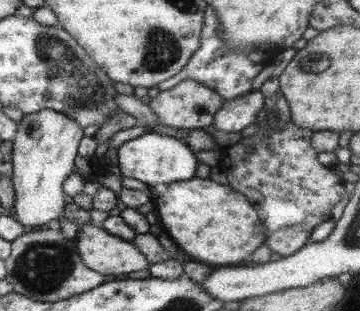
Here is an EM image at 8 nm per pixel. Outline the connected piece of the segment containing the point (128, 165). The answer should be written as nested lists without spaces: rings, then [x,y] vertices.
[[[145,132],[141,136],[120,144],[117,148],[118,167],[123,177],[136,178],[153,188],[156,184],[171,184],[191,180],[199,166],[195,152],[183,140],[155,132]]]

